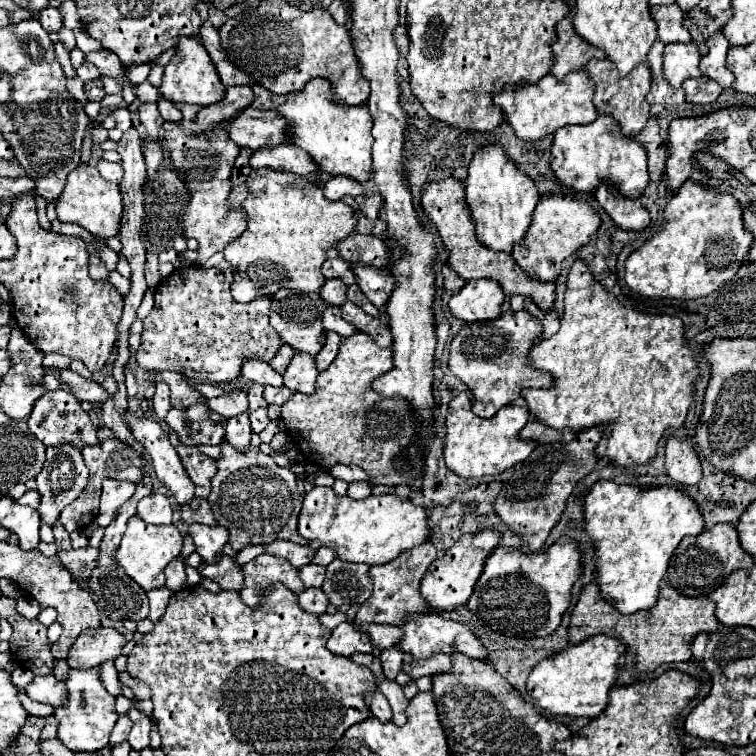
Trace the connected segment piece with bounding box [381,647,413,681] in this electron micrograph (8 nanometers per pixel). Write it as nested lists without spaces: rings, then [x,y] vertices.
[[[391,647],[387,651],[381,653],[381,665],[383,665],[383,673],[389,681],[393,681],[397,677],[397,673],[401,671],[403,663],[413,661],[411,655],[405,655],[405,651],[397,651],[397,647]]]

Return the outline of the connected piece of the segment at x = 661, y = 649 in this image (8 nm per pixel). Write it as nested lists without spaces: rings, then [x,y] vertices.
[[[661,581],[659,601],[651,609],[633,615],[621,615],[613,605],[601,599],[597,583],[589,583],[581,591],[579,601],[573,609],[569,625],[569,641],[577,645],[593,635],[615,637],[627,645],[629,653],[637,655],[637,669],[649,673],[653,673],[663,663],[689,661],[693,657],[691,641],[699,633],[715,633],[719,629],[719,621],[715,617],[715,603],[709,597],[689,599],[687,595],[681,595],[681,591],[675,591],[669,585],[671,585],[669,581]]]

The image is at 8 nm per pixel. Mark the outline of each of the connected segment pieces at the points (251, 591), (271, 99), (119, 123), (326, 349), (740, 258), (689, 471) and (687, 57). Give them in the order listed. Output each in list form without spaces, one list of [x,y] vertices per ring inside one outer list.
[[[261,555],[253,563],[243,565],[243,573],[245,587],[241,589],[241,599],[249,607],[255,607],[261,601],[261,595],[265,595],[265,591],[275,583],[283,583],[295,593],[305,591],[305,585],[297,575],[297,567],[281,557]]]
[[[253,85],[251,87],[255,91],[255,101],[251,107],[255,109],[277,109],[281,107],[281,103],[285,103],[285,95],[275,95],[275,93],[269,93],[267,89],[263,89],[261,85]]]
[[[125,107],[123,109],[115,109],[111,115],[115,118],[116,128],[122,132],[127,131],[131,127],[131,117],[129,117],[129,111]]]
[[[325,333],[325,339],[327,339],[327,341],[325,341],[323,349],[321,349],[319,355],[315,357],[319,371],[325,371],[325,369],[333,363],[333,359],[337,357],[339,345],[341,345],[341,337],[339,337],[337,333]]]
[[[685,181],[681,189],[673,195],[663,211],[663,225],[657,233],[643,243],[643,247],[635,249],[625,261],[625,283],[645,295],[645,297],[673,297],[673,299],[699,299],[711,295],[723,283],[727,283],[743,261],[747,261],[749,247],[753,245],[753,235],[743,227],[741,205],[733,195],[713,191],[701,183]]]
[[[667,439],[665,471],[679,485],[697,485],[701,481],[701,463],[689,439]]]
[[[673,43],[665,45],[663,53],[663,73],[671,87],[679,89],[685,79],[691,77],[701,77],[699,71],[699,47],[691,43]]]

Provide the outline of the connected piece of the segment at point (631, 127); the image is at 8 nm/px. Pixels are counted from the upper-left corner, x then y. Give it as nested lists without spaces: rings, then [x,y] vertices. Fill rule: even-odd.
[[[593,59],[587,63],[589,77],[595,81],[595,97],[593,103],[599,111],[599,115],[611,115],[619,125],[623,135],[637,135],[649,117],[649,103],[647,93],[651,87],[651,69],[647,63],[639,63],[629,75],[617,75],[617,67],[613,67],[613,61],[609,59]],[[613,69],[613,77],[611,77]]]

